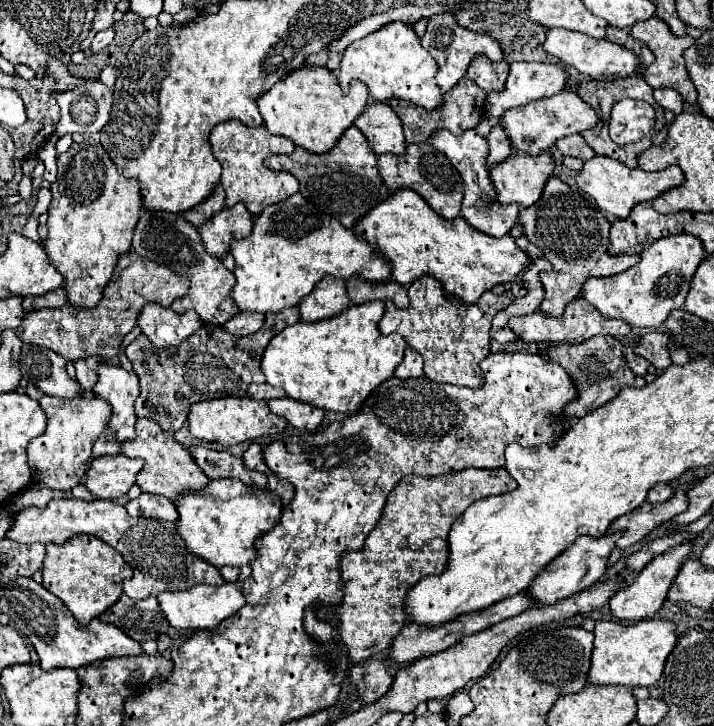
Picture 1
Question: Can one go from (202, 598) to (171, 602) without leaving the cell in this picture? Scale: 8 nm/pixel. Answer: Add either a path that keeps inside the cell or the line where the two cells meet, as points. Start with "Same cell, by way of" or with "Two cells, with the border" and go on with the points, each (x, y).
Same cell, by way of (187, 598)

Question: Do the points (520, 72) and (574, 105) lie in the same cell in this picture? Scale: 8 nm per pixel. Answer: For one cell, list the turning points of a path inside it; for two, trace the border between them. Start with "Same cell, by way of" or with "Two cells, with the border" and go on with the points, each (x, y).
Two cells, with the border (500, 118), (509, 109), (522, 107), (539, 99), (552, 97), (568, 87)

